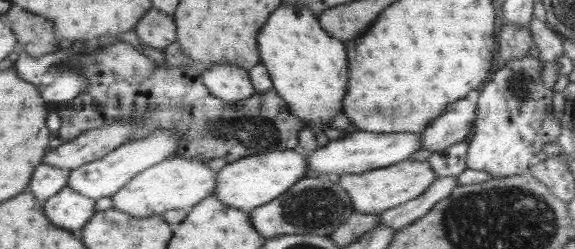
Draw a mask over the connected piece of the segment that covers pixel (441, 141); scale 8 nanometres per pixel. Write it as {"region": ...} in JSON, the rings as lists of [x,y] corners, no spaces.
{"region":[[[480,89],[472,90],[463,98],[445,106],[445,112],[431,121],[420,133],[420,149],[437,152],[452,144],[468,140],[472,133],[480,92]]]}

